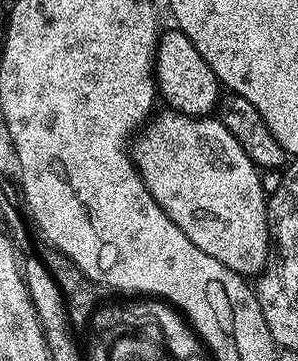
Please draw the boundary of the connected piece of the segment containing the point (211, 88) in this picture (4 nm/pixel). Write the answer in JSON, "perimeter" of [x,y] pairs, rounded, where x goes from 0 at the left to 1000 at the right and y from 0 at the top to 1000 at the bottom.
{"perimeter":[[[567,78],[540,91],[530,105],[523,136],[523,244],[567,307],[621,316],[641,327],[681,327],[708,319],[728,302],[745,269],[745,241],[718,211],[705,177],[678,166],[664,133],[638,122],[638,111],[597,80]]]}

